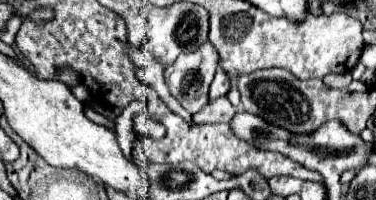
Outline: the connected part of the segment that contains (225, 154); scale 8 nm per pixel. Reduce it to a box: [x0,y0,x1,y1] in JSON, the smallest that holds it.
[134,102,324,184]

